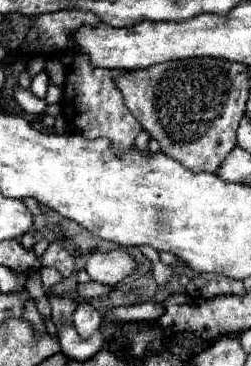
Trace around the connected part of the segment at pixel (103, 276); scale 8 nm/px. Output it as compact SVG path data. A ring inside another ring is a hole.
M110 251L110 253L92 253L86 271L92 277L92 281L104 283L104 285L116 285L124 277L132 275L136 271L138 263L136 259L126 251Z

